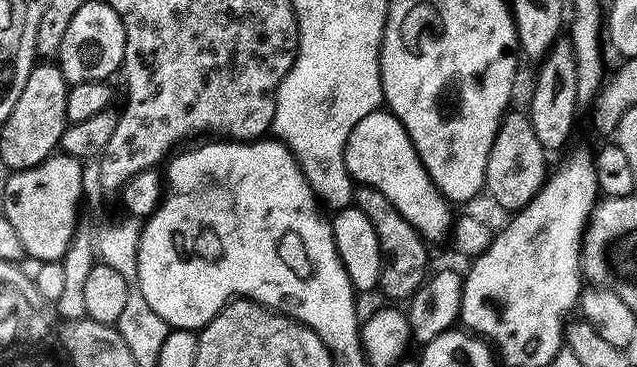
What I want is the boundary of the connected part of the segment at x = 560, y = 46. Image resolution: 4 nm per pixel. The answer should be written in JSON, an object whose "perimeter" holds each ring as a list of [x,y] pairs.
{"perimeter":[[[560,36],[551,45],[551,51],[538,63],[535,74],[535,87],[531,90],[531,110],[529,117],[537,140],[541,140],[543,149],[548,152],[559,150],[571,138],[571,129],[575,126],[575,110],[580,109],[577,100],[577,60],[571,47],[570,37]]]}

